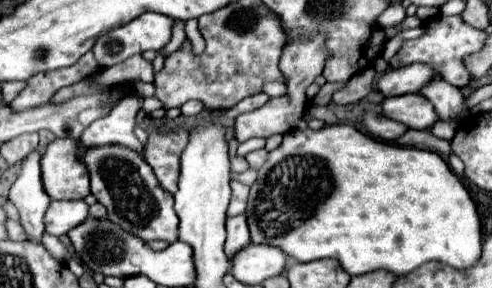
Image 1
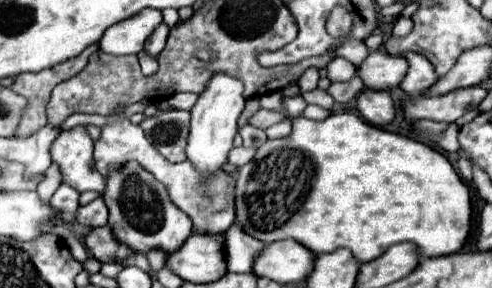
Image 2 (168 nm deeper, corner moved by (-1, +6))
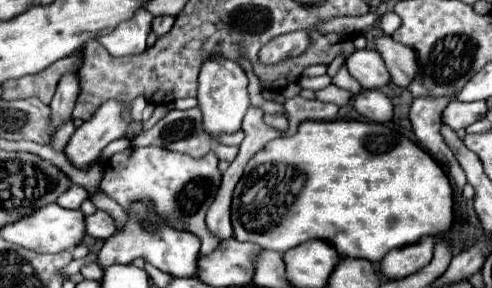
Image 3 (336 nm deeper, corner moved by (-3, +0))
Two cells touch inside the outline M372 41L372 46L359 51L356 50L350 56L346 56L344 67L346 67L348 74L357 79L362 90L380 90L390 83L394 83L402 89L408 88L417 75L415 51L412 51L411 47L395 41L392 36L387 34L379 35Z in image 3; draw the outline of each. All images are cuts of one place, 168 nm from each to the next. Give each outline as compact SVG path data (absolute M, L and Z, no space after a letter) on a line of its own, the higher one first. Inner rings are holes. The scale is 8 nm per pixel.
M387 34L379 35L372 41L374 51L378 51L389 70L392 83L402 89L408 88L417 75L415 51Z
M373 46L366 49L354 51L350 56L346 56L344 63L348 74L357 79L362 90L380 90L385 85L392 83L389 70L378 51L374 51Z

